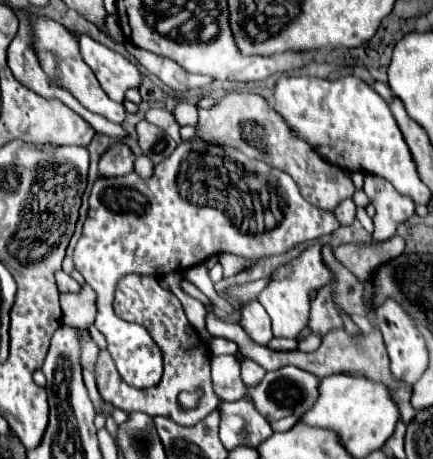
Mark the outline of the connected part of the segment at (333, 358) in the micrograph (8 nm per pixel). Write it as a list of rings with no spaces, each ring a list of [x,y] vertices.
[[[214,313],[208,315],[208,321],[206,321],[206,329],[212,337],[228,337],[232,341],[238,341],[238,347],[240,347],[240,353],[244,357],[250,357],[254,359],[256,363],[260,363],[266,371],[274,371],[274,369],[280,369],[284,365],[294,365],[294,367],[300,367],[304,371],[310,371],[312,375],[316,377],[328,377],[332,373],[342,373],[342,371],[352,371],[352,373],[360,373],[360,375],[366,375],[368,379],[376,379],[378,383],[386,383],[386,387],[390,387],[390,395],[394,399],[394,403],[398,403],[398,411],[400,411],[400,417],[404,419],[404,423],[410,423],[410,419],[414,417],[414,407],[410,405],[410,395],[412,395],[412,387],[408,387],[406,383],[402,381],[394,381],[394,377],[390,375],[390,367],[388,367],[388,355],[386,355],[386,347],[382,343],[382,335],[376,327],[376,321],[372,319],[372,315],[368,315],[368,319],[372,321],[374,325],[374,333],[372,335],[364,335],[360,339],[352,339],[346,335],[346,331],[330,331],[328,335],[322,337],[322,345],[314,351],[314,353],[302,353],[302,351],[272,351],[268,349],[266,345],[258,345],[254,343],[246,331],[238,325],[238,323],[232,323],[232,321],[222,321],[218,319]]]

